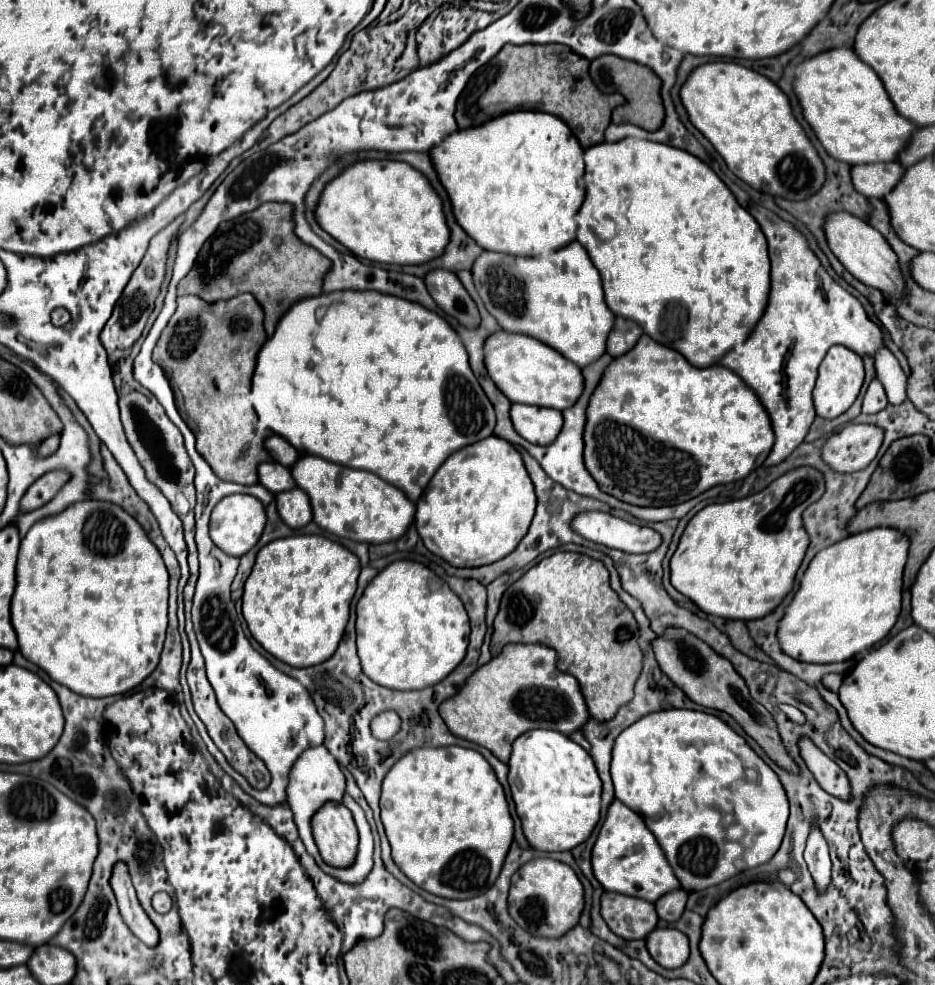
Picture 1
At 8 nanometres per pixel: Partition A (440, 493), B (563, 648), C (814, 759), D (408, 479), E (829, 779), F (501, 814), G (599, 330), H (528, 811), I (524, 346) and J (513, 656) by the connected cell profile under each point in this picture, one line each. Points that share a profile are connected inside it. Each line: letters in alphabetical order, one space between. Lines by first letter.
A
B
C E
D
F
G
H
I
J

